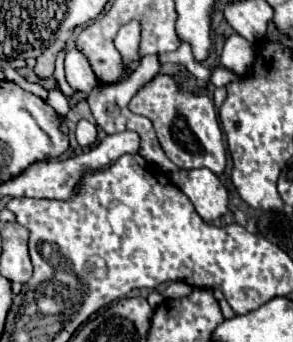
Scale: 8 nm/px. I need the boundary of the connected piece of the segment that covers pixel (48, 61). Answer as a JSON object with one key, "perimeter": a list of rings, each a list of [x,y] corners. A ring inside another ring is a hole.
{"perimeter":[[[55,40],[55,44],[49,46],[49,48],[47,48],[39,58],[37,58],[33,70],[35,70],[35,74],[37,74],[39,78],[49,78],[49,76],[53,76],[55,58],[57,58],[57,52],[59,52],[63,46],[65,46],[63,40]]]}

